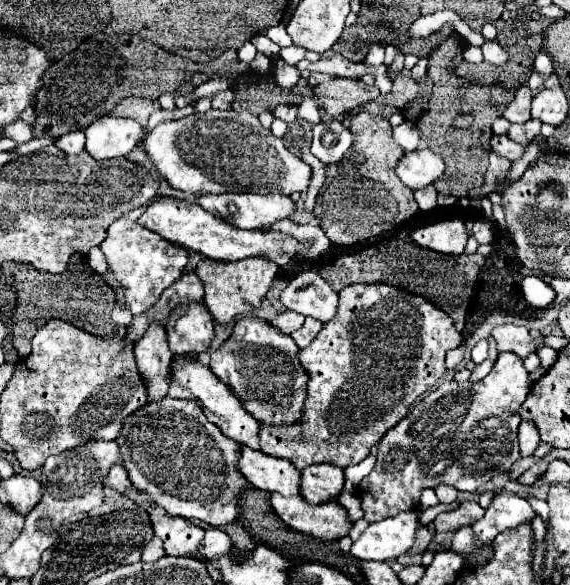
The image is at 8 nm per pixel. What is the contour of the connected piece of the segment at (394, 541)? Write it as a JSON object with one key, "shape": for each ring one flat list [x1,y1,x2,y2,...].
{"shape":[[400,512,394,518,370,524,352,544,350,554,358,560,392,560,406,554,416,540,418,512]]}

